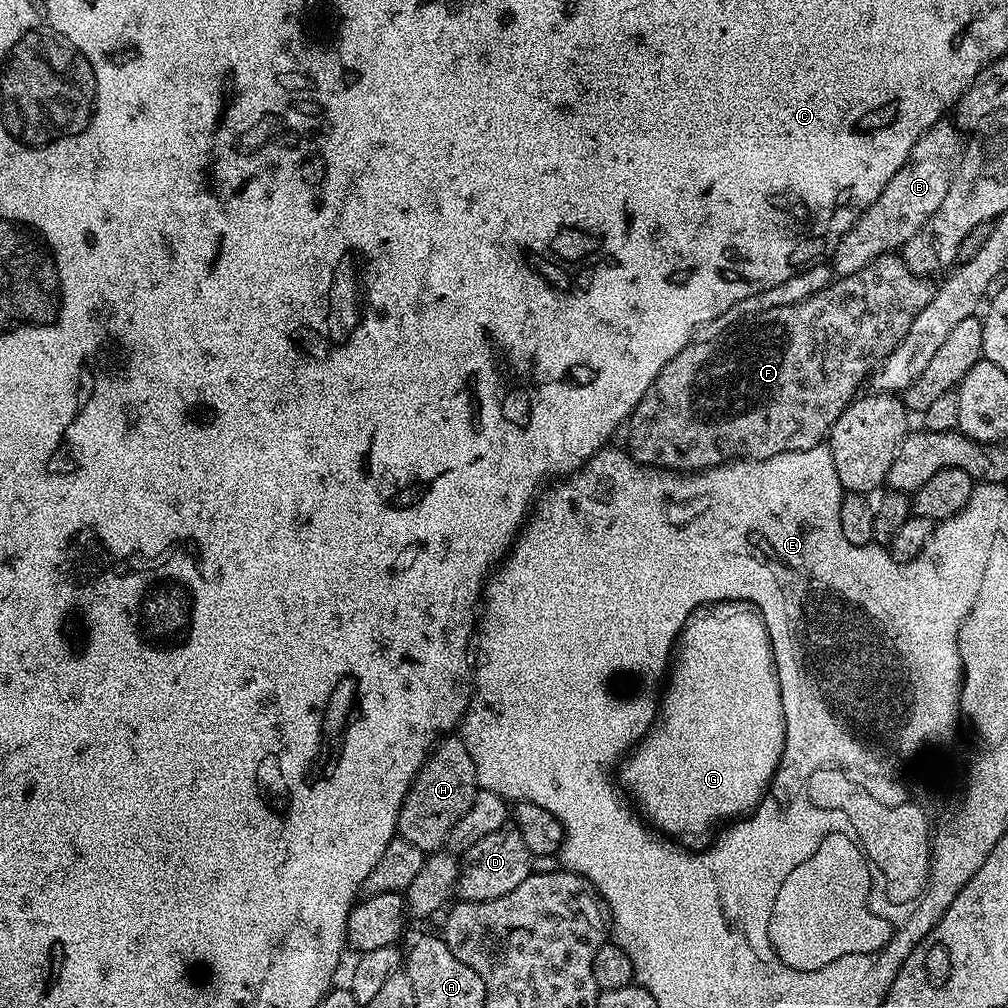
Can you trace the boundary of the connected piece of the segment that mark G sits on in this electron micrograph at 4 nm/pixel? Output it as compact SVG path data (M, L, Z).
M740 604L712 608L712 612L690 618L680 631L663 692L658 700L656 723L632 749L632 757L619 769L618 776L643 819L655 831L664 836L672 831L697 837L720 816L740 812L753 801L759 801L764 794L765 780L772 780L776 771L776 755L781 753L777 700L780 683L764 620L752 616Z

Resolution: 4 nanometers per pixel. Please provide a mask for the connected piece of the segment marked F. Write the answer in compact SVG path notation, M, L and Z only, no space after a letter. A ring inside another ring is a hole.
M889 254L887 256L879 256L874 258L874 262L870 262L870 266L862 266L862 270L858 270L858 274L850 274L849 276L842 276L833 279L832 283L828 284L822 290L818 290L818 294L814 294L810 298L806 298L802 302L794 302L790 306L778 306L774 310L766 310L760 312L756 316L752 316L749 320L742 321L737 324L726 334L722 334L715 342L689 342L686 347L671 360L669 364L662 370L662 374L658 374L658 378L654 378L654 382L650 386L650 390L646 390L646 394L638 402L638 406L634 409L631 416L626 421L626 432L628 428L628 445L626 451L632 459L638 463L643 464L650 468L667 468L674 472L683 472L685 474L690 472L703 472L706 468L716 468L719 464L727 464L733 460L765 460L766 458L774 458L774 454L786 454L794 450L810 450L814 446L825 443L826 437L829 435L832 423L840 417L840 415L847 410L848 405L853 400L857 399L860 387L865 387L866 381L869 379L870 373L879 365L881 360L887 358L889 354L896 349L902 342L902 338L906 338L906 334L910 330L910 326L914 322L914 318L918 318L918 314L922 311L927 304L932 300L932 293L934 291L934 284L931 279L923 276L916 276L909 268L904 265L904 257L900 254Z

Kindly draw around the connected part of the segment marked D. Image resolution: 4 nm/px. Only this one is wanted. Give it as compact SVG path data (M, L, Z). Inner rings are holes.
M505 826L486 834L486 838L474 842L468 852L463 853L460 876L456 880L455 895L461 901L486 902L510 894L514 886L522 886L527 876L534 871L532 851L522 842L522 834L514 826Z

